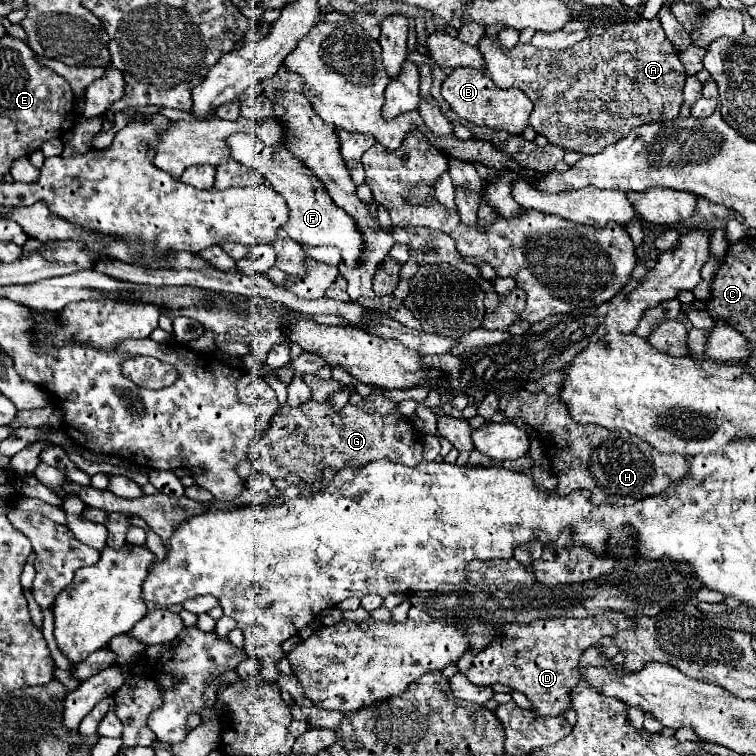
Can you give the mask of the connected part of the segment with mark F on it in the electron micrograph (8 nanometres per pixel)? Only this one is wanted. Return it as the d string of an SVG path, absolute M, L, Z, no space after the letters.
M232 134L228 138L228 148L236 162L258 170L270 182L270 186L284 196L290 208L290 218L284 224L284 230L292 240L310 246L336 246L340 248L342 260L348 266L358 266L358 258L362 254L362 234L358 232L356 222L332 202L324 184L320 184L320 180L316 180L316 176L312 176L312 172L308 172L308 168L304 168L304 164L300 164L300 160L288 152L288 148L266 146L256 136L248 134Z

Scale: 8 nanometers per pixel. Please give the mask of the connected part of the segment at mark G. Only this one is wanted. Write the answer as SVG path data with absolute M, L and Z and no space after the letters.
M378 390L372 396L362 398L360 404L346 404L340 412L336 412L328 400L314 402L310 398L296 408L290 408L290 404L284 402L262 436L250 446L250 460L260 472L270 478L284 478L294 472L310 484L316 482L316 474L324 468L338 472L350 466L360 468L380 458L404 466L418 466L422 460L422 444L416 442L416 434L398 410L398 404L384 398Z

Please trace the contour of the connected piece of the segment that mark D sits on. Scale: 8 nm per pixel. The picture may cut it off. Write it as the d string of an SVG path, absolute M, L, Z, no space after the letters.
M604 612L602 616L574 620L536 620L532 624L504 624L502 636L496 638L488 648L478 654L464 654L458 660L460 672L478 686L506 684L516 692L522 692L532 704L534 710L542 716L560 716L570 704L570 692L580 682L578 678L578 660L590 646L600 646L604 636L612 636L620 630L632 626L632 620L622 612Z

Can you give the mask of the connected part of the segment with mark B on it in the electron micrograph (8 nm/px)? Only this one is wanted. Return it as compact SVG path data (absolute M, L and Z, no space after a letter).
M456 68L442 84L442 96L450 104L450 108L468 122L474 122L478 126L488 126L494 130L506 130L510 134L522 134L528 126L528 116L532 112L532 100L520 90L510 88L502 90L494 86L490 76L486 72L476 72L474 68Z

